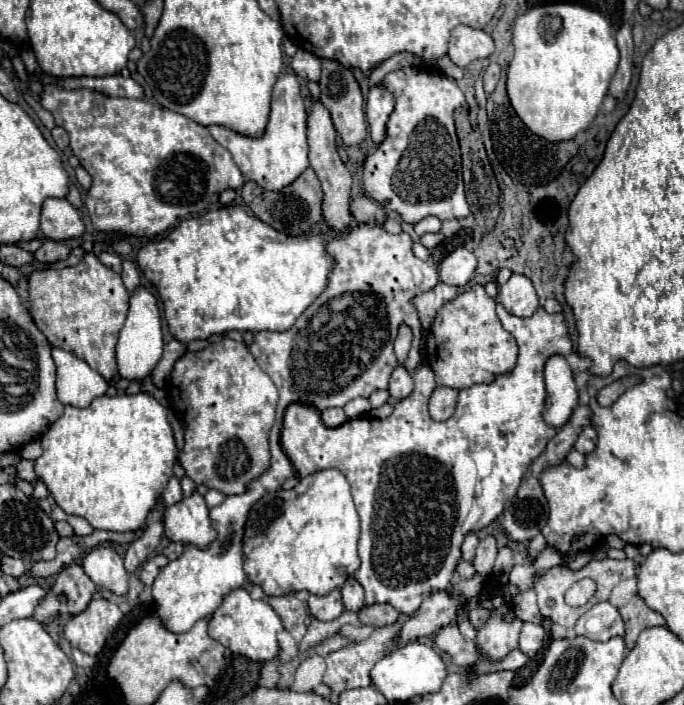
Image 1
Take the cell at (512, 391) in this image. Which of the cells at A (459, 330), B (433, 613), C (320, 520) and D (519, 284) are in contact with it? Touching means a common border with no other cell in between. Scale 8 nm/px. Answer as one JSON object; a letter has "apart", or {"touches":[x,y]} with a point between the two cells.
{"A":{"touches":[516,356]},"B":{"touches":[416,610]},"C":{"touches":[354,505]},"D":{"touches":[514,314]}}

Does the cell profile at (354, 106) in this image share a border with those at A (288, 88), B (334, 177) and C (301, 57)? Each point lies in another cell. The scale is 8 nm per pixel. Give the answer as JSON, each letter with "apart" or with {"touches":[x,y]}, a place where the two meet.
{"A":"apart","B":{"touches":[329,114]},"C":{"touches":[321,69]}}

